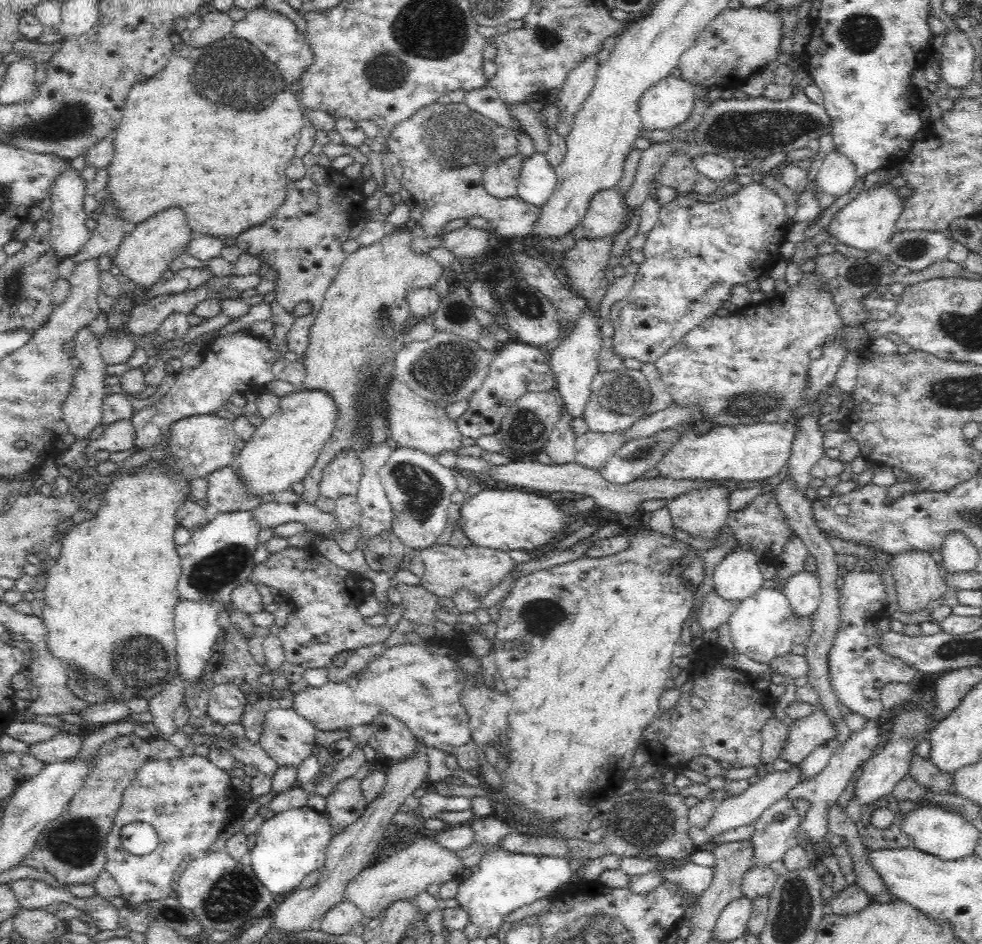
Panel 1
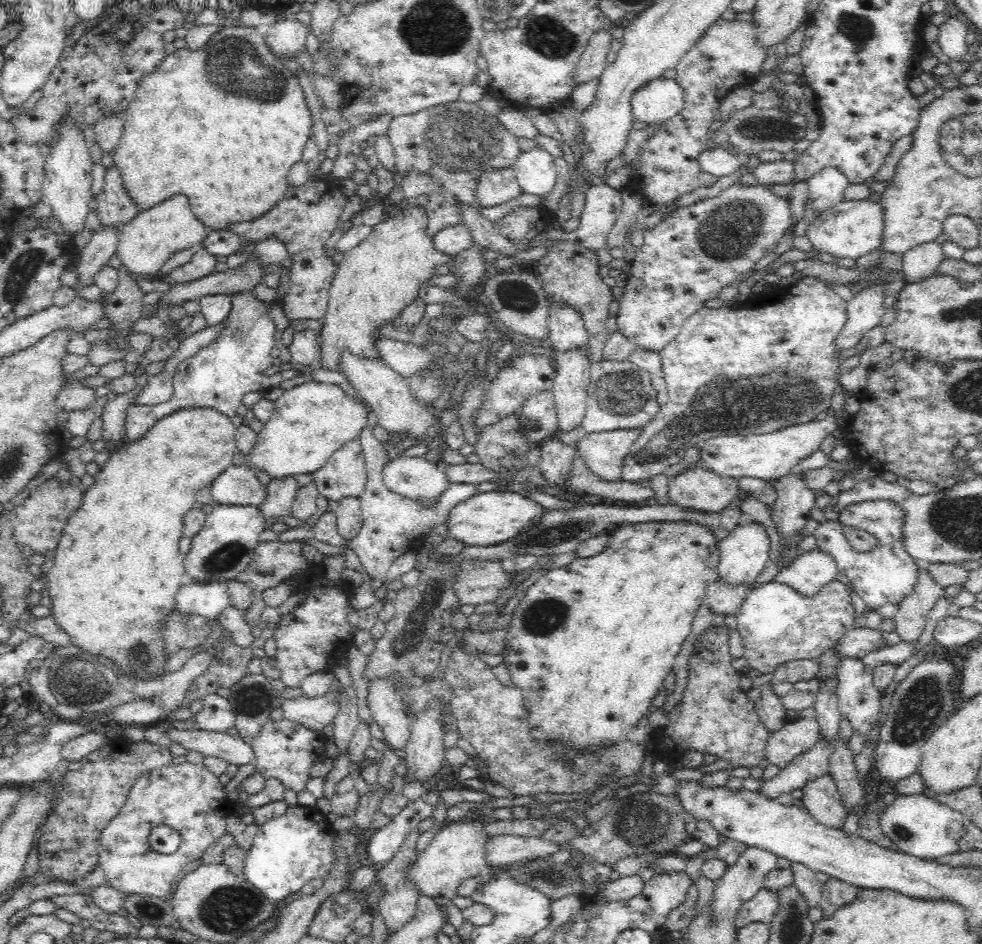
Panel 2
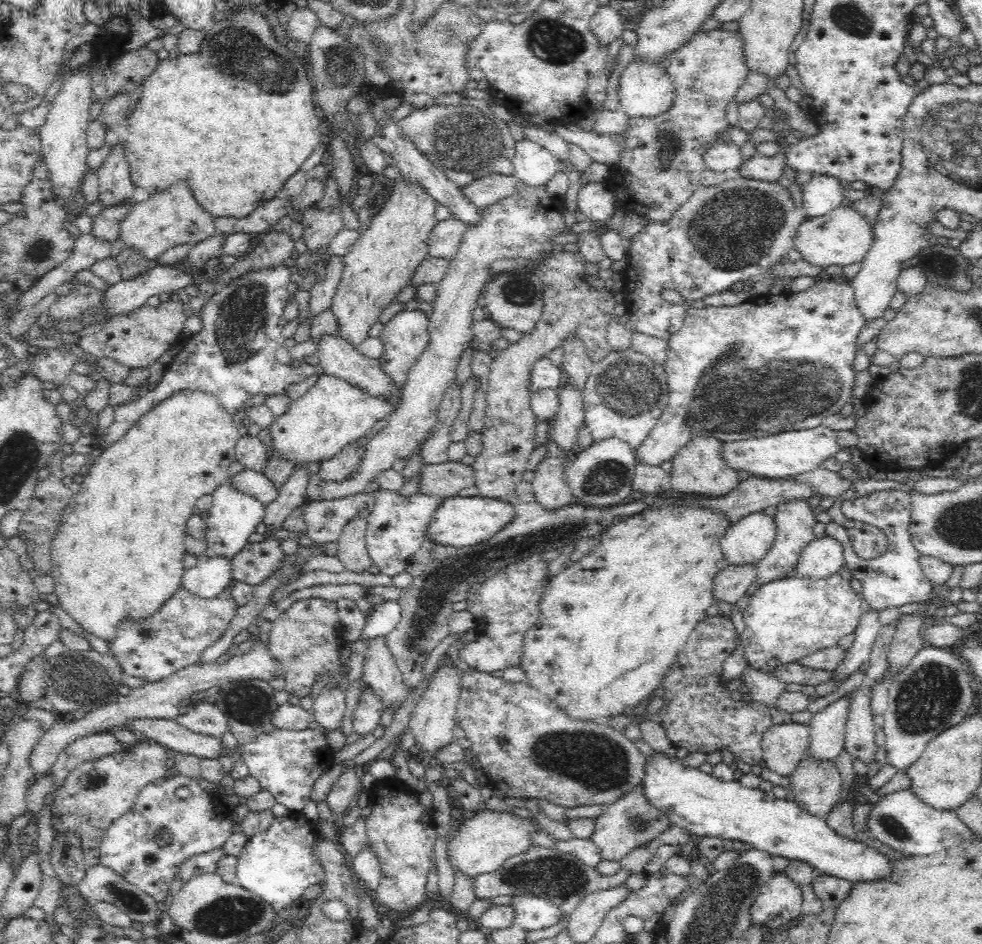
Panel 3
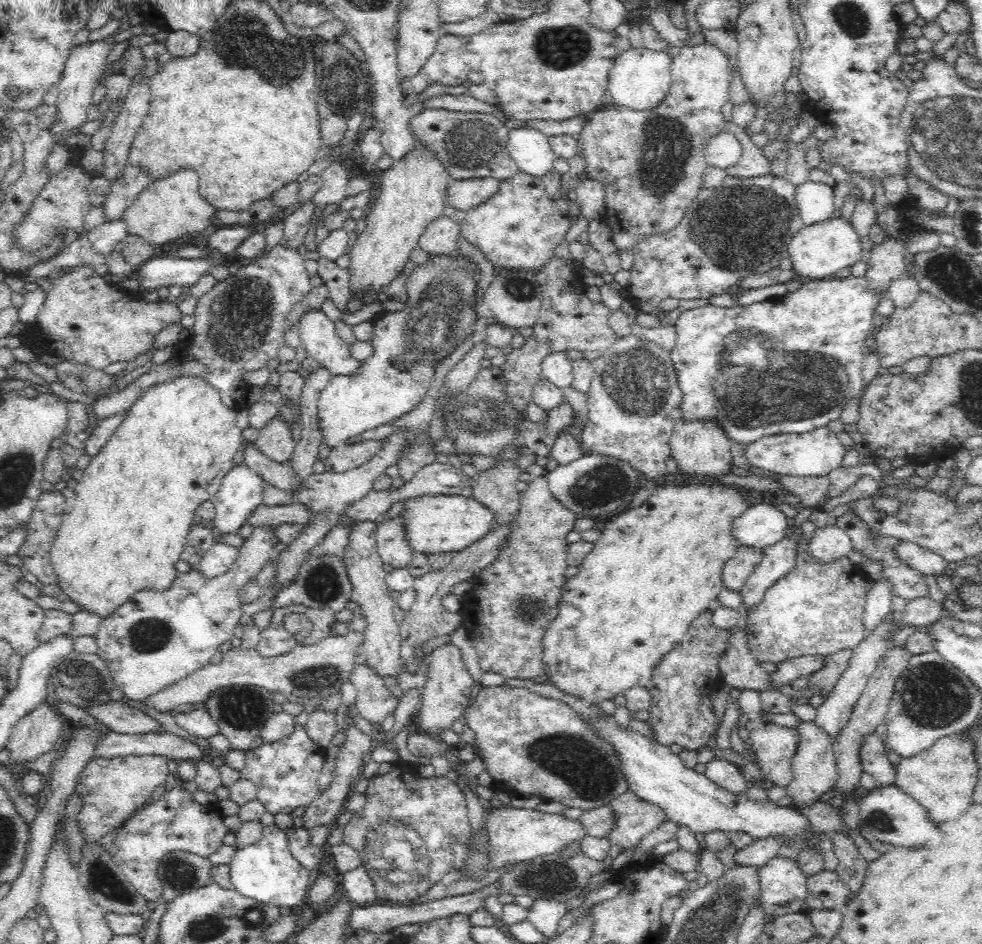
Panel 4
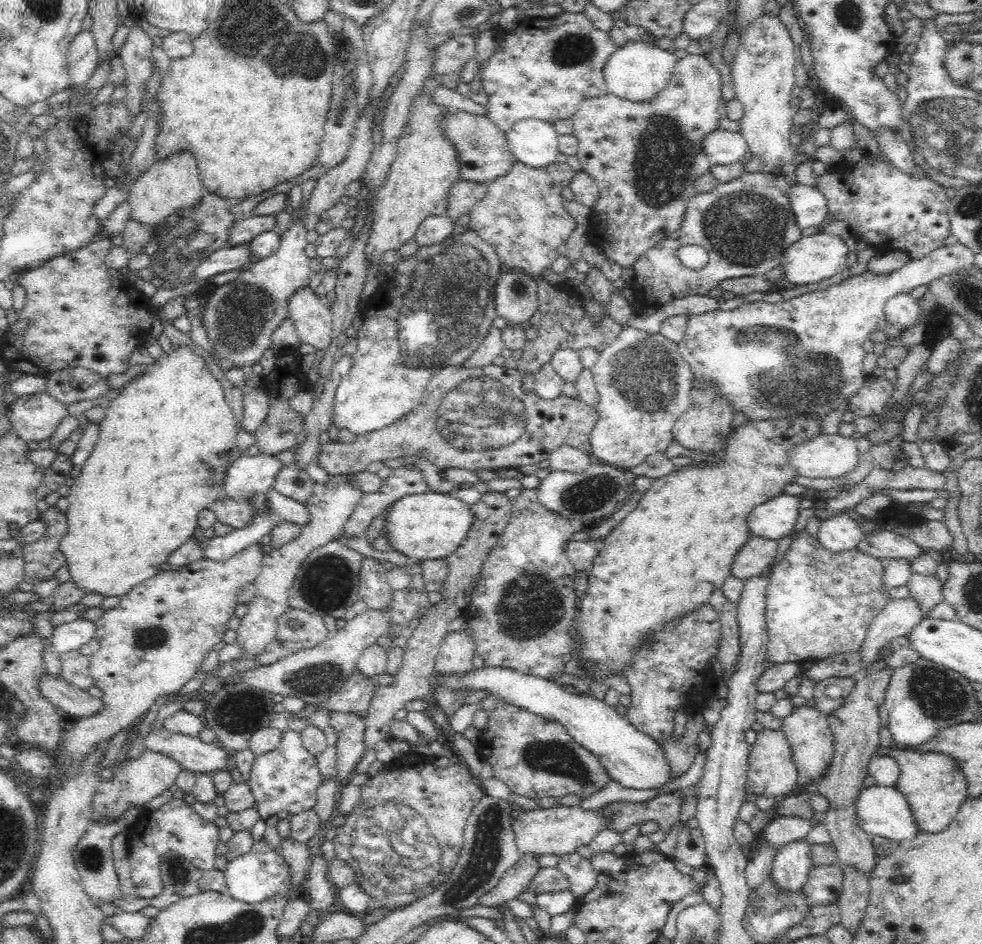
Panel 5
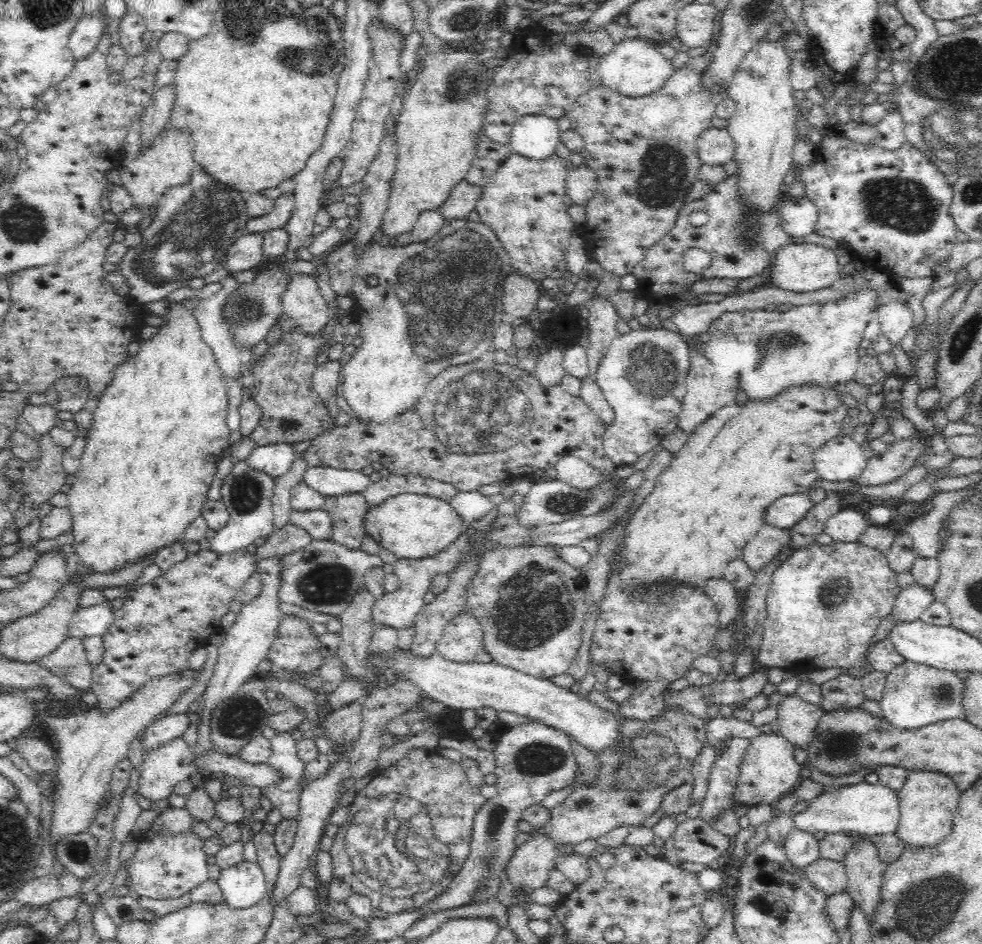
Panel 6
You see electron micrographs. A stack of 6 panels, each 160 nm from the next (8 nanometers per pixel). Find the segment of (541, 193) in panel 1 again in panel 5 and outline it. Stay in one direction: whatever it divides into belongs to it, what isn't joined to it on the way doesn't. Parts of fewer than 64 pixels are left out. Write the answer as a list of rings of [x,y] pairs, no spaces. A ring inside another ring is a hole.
[[[526,118],[506,133],[507,146],[516,161],[530,168],[542,168],[556,160],[559,153],[558,133],[554,123]]]

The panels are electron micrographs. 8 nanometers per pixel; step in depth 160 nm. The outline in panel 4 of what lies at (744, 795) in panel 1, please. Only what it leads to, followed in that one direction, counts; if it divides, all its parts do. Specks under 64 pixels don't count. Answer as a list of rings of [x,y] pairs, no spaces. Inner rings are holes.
[[[888,612],[870,632],[859,642],[858,646],[852,651],[848,658],[846,666],[843,668],[842,676],[836,683],[836,686],[830,691],[830,694],[824,699],[823,704],[817,708],[815,716],[815,725],[819,726],[824,732],[827,732],[832,738],[836,736],[838,730],[842,730],[846,726],[846,720],[852,712],[852,706],[856,704],[858,696],[862,694],[866,682],[874,670],[876,670],[877,662],[891,648],[891,638],[899,630],[903,628],[913,627],[911,624],[903,624],[897,618],[900,612]]]

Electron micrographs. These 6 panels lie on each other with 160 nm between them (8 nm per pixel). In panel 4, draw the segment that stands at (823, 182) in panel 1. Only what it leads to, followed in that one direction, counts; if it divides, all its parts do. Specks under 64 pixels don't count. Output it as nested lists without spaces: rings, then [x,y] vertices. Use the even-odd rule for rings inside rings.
[[[810,179],[795,187],[795,201],[805,225],[813,225],[835,215],[834,192],[831,187]]]

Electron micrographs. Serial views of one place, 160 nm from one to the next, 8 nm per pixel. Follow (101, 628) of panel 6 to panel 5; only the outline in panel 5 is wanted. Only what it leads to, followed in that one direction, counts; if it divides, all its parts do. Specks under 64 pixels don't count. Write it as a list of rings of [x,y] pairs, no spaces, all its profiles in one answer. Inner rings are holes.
[[[78,618],[54,627],[50,646],[53,652],[62,654],[68,650],[79,649],[94,637],[96,637],[95,622]]]

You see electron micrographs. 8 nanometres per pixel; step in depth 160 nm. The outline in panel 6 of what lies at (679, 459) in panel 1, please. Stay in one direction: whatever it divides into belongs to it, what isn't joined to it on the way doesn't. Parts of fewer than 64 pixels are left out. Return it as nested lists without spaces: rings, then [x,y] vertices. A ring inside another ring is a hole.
[[[845,434],[835,436],[820,448],[817,448],[817,451],[814,451],[813,459],[815,471],[818,472],[819,478],[828,482],[842,482],[858,478],[869,461],[861,446]]]

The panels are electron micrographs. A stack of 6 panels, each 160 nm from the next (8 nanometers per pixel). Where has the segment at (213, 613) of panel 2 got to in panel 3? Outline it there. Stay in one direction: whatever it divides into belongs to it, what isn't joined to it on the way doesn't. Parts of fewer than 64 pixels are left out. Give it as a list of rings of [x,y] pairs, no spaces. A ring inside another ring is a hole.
[[[198,557],[196,565],[184,571],[181,585],[200,598],[214,598],[234,580],[231,560],[224,557]]]

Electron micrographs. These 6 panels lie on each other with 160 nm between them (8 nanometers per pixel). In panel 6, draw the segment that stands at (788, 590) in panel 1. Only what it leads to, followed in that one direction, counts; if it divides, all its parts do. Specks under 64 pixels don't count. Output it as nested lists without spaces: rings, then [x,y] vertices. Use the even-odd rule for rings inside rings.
[[[841,509],[826,523],[825,533],[836,542],[856,542],[869,524],[855,509]]]

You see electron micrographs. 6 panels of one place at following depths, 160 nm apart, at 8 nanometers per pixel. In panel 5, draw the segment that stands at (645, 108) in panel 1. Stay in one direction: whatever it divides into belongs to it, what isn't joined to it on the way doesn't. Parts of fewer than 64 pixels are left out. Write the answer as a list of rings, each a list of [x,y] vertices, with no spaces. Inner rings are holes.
[[[628,40],[607,57],[603,74],[608,93],[624,100],[642,102],[654,98],[671,80],[677,59],[671,52],[642,40]]]

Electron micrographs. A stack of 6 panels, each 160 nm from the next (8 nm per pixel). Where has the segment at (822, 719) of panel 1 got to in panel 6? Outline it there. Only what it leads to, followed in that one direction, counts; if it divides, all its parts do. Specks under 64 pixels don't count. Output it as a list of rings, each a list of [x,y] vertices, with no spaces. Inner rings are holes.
[[[777,731],[770,734],[760,733],[750,739],[750,745],[744,752],[739,778],[733,791],[734,803],[741,803],[748,807],[772,806],[783,796],[792,792],[802,780],[800,775],[801,765],[796,763],[792,752],[791,743]]]

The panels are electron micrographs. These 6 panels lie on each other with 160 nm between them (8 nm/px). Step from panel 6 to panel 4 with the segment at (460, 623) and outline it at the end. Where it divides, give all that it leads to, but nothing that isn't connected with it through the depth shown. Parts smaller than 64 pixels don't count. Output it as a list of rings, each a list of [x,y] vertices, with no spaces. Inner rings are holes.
[[[446,642],[434,648],[427,668],[427,681],[421,690],[422,707],[414,719],[416,729],[436,737],[440,728],[451,728],[456,718],[461,718],[469,704],[474,681],[462,659],[462,651],[454,643]]]

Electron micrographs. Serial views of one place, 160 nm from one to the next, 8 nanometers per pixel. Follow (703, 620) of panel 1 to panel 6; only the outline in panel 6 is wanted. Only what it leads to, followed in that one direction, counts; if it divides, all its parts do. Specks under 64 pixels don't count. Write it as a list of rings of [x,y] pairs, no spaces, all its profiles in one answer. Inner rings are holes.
[[[765,522],[752,540],[743,547],[741,558],[756,573],[762,570],[770,560],[775,559],[788,546],[790,540],[790,527],[780,528]]]

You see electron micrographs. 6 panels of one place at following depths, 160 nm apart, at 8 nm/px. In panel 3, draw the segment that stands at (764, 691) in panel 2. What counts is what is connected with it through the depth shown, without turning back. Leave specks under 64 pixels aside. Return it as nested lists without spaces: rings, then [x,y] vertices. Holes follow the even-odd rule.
[[[746,661],[746,669],[738,676],[741,684],[747,687],[747,692],[754,701],[775,706],[776,698],[786,691],[786,682],[778,680],[772,672],[764,672],[751,667]]]

